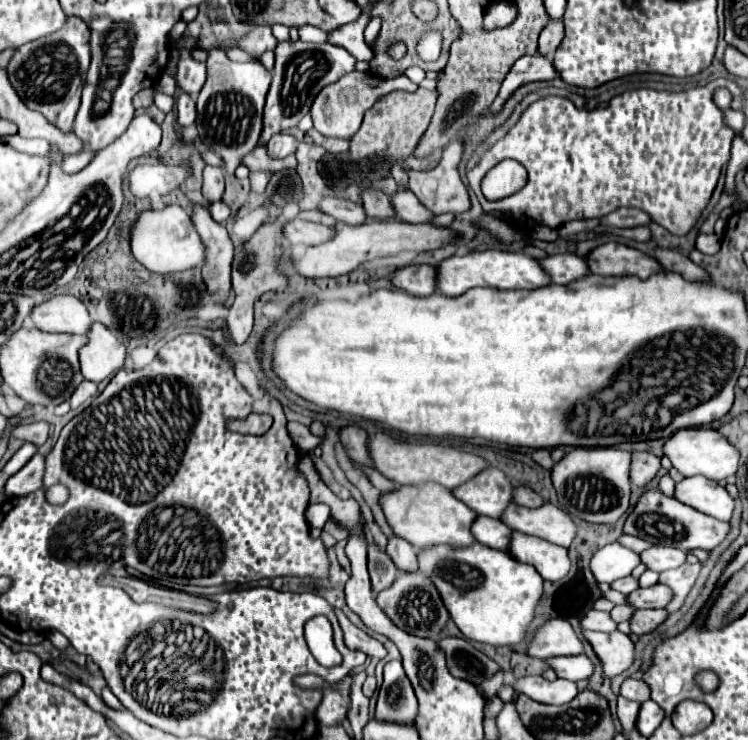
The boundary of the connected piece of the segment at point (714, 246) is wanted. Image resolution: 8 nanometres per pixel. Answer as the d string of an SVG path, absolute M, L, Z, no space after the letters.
M700 233L698 239L696 239L696 249L702 251L702 253L706 253L706 255L716 255L720 251L720 239L718 239L718 235L714 235L714 233L704 235L704 233Z

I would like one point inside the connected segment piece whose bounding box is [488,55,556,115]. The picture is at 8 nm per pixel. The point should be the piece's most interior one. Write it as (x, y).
(529, 69)

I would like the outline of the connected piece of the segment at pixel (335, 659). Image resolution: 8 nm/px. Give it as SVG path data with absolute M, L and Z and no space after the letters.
M318 615L306 623L306 643L320 665L326 665L326 667L340 665L342 657L336 653L334 641L332 641L332 625L326 617Z

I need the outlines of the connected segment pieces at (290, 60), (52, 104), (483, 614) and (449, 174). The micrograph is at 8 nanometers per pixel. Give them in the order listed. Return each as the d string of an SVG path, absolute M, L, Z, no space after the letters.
M286 41L278 43L274 53L276 53L276 67L264 107L264 127L262 127L264 145L270 141L272 135L296 127L298 121L310 111L310 105L320 93L320 89L328 83L338 81L342 75L354 71L356 65L356 59L346 49L332 43L316 45L304 41Z
M68 17L64 29L18 47L6 67L6 73L18 97L24 101L28 109L40 111L60 131L70 133L74 115L80 107L80 93L86 81L88 65L90 65L88 25L78 17Z
M474 541L468 549L448 549L448 545L436 545L432 549L418 551L420 571L428 573L428 579L436 585L452 621L464 633L466 639L488 645L516 645L524 639L526 627L534 619L534 607L542 595L542 577L532 565L516 561L508 551L498 551Z
M458 139L458 141L452 141L444 153L442 153L442 159L440 163L430 169L430 171L410 171L410 183L408 183L408 189L414 191L414 195L424 201L424 205L434 213L434 215L440 215L440 213L464 213L470 209L470 195L468 195L468 189L466 185L460 181L460 173L458 173L458 165L462 161L462 153L464 153L464 141Z

